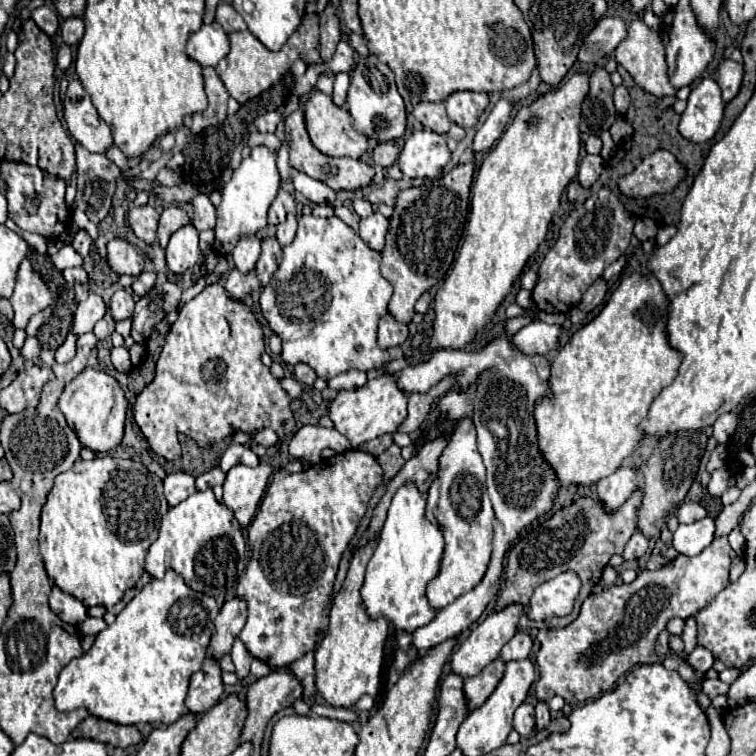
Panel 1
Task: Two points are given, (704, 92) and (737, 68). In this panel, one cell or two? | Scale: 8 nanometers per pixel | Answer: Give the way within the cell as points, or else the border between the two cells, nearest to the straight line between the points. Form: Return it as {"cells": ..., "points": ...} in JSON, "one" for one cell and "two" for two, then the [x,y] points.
{"cells":"two","points":[[715,77],[716,82],[719,84],[719,87],[721,88],[723,101],[726,104]]}

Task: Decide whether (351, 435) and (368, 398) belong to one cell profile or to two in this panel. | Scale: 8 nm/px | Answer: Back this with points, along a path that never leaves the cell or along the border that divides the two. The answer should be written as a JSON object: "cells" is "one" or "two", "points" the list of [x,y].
{"cells":"one","points":[[360,424]]}

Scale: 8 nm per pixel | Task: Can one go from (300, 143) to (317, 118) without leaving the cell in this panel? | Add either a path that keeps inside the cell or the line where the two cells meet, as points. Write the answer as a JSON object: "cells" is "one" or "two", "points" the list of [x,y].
{"cells":"two","points":[[301,106],[305,112],[305,125],[307,126],[309,137],[313,145],[321,153],[331,157],[365,159]]}

